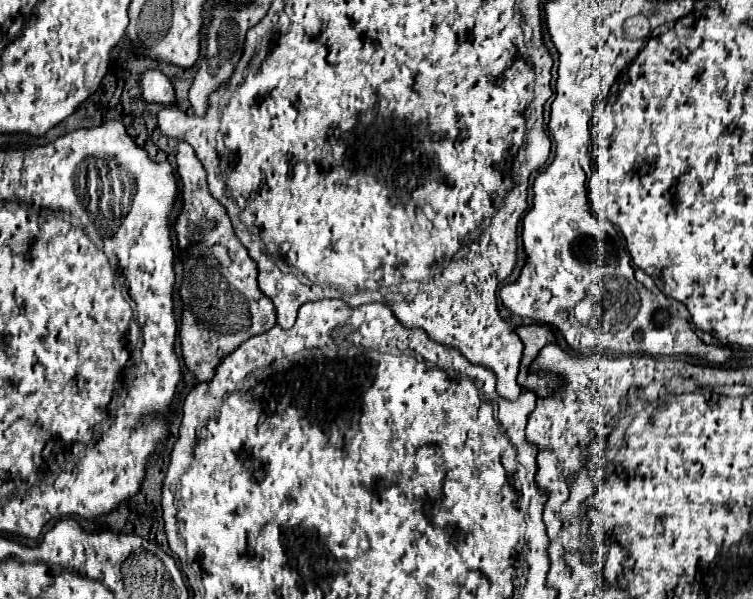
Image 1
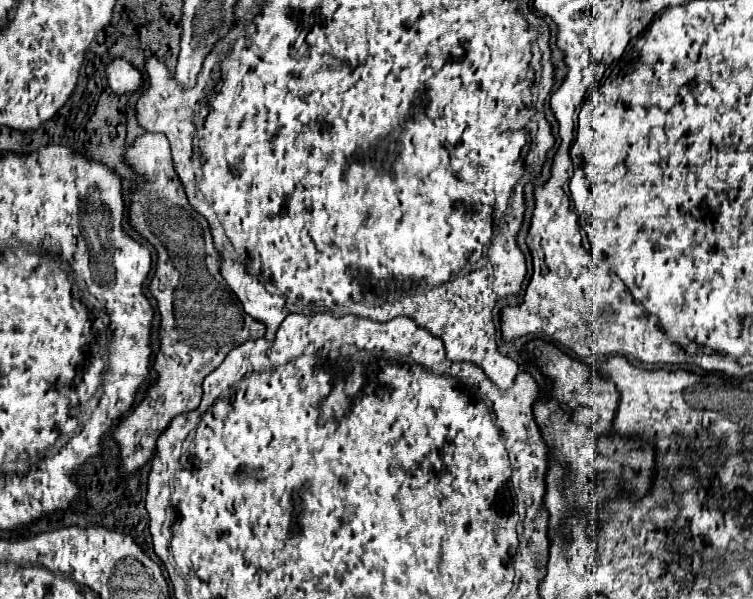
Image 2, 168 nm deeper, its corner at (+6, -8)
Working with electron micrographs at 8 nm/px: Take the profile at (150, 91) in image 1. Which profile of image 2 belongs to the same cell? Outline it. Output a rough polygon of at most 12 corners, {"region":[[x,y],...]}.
{"region":[[123,58],[107,62],[115,94],[135,92],[141,72]]}

